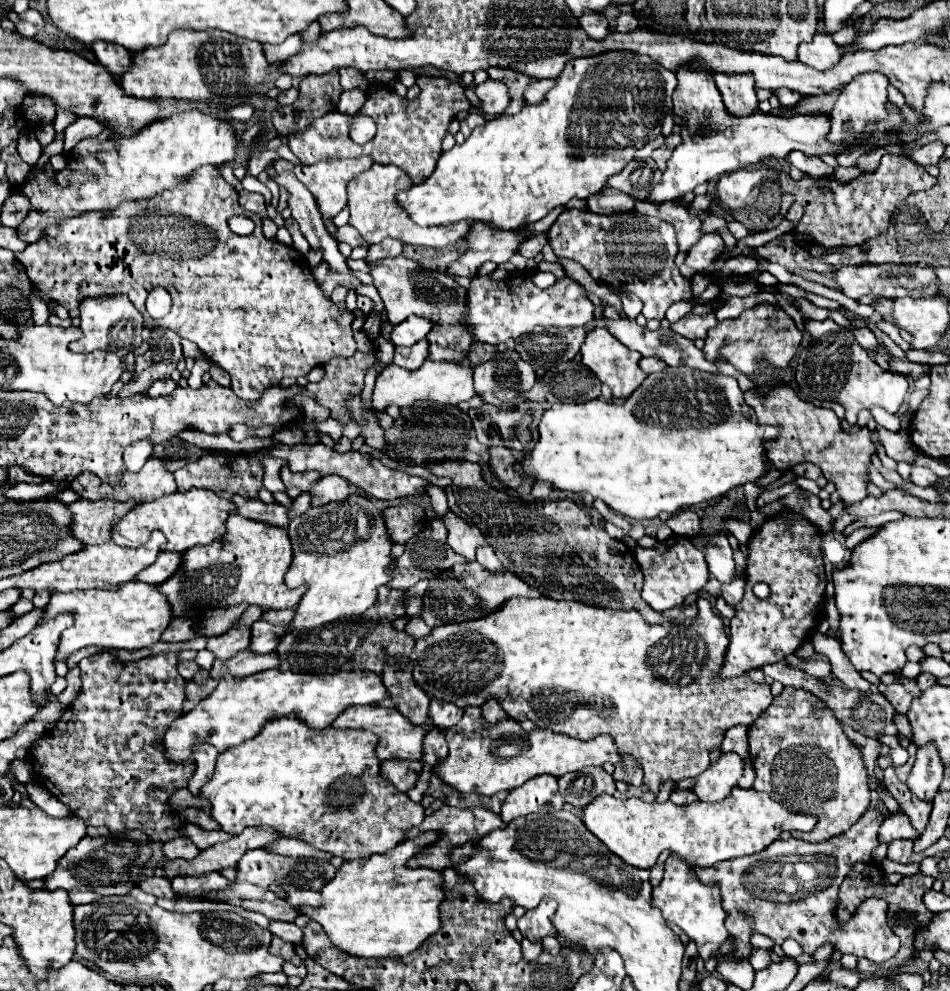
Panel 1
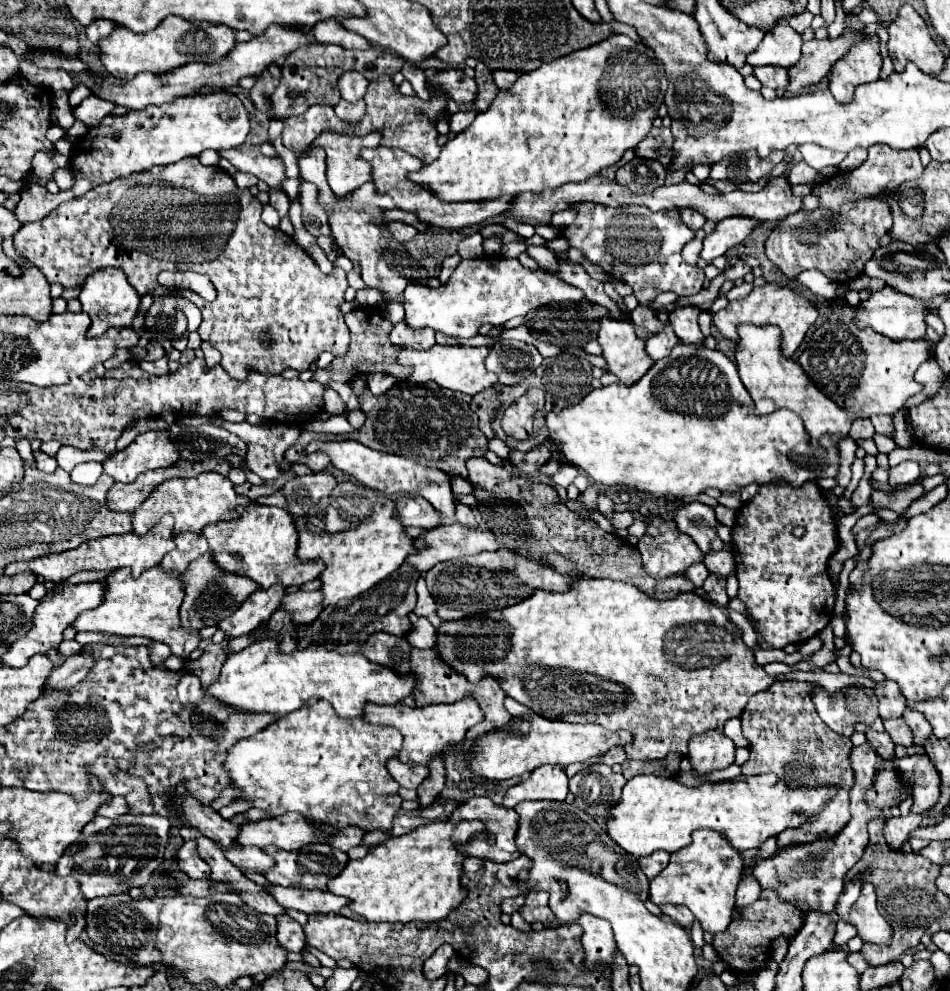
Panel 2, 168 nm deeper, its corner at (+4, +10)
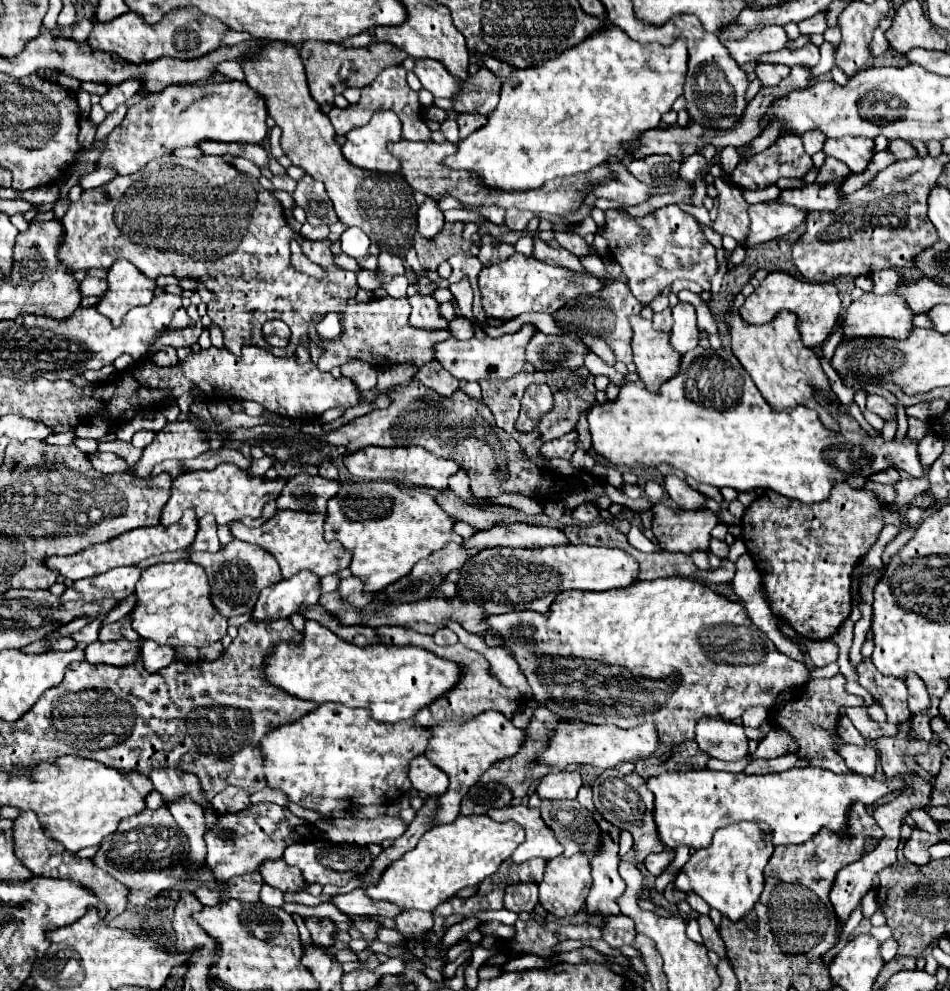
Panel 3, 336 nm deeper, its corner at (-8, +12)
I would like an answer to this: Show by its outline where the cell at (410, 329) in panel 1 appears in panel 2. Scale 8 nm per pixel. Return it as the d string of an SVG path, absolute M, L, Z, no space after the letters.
M488 256L486 260L462 260L450 280L440 288L408 284L404 290L404 308L406 322L412 328L434 328L450 336L470 338L476 336L478 328L486 322L496 326L510 318L526 316L530 310L550 302L580 302L582 298L582 290L564 284L542 268L530 270L516 258Z

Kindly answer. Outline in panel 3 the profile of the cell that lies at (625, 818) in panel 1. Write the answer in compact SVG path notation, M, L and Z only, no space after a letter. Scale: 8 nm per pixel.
M790 768L786 772L746 776L734 772L668 772L652 776L646 786L654 796L654 824L664 848L706 848L718 828L736 822L758 822L772 828L772 844L802 844L822 826L842 832L852 802L874 804L880 796L904 786L902 780L882 780L860 774L834 774L822 768Z

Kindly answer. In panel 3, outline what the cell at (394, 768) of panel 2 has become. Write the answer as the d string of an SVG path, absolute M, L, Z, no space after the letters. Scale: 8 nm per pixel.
M422 754L416 756L410 764L410 782L414 788L418 788L422 794L444 794L448 788L448 776L434 764L430 764Z

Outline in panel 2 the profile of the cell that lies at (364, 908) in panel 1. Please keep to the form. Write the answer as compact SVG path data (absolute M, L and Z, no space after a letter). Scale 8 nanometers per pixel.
M478 820L458 824L432 822L402 836L390 836L362 860L350 860L344 872L328 882L328 890L350 898L348 908L362 914L368 922L408 924L414 920L442 920L466 898L466 888L460 884L466 854L458 846L468 844L476 834L488 834Z

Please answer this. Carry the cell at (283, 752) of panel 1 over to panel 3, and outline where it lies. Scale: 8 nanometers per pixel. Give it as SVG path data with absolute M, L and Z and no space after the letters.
M336 702L320 704L300 720L274 728L272 732L268 732L268 736L264 736L264 740L260 740L266 786L284 792L288 802L300 804L322 816L332 816L332 812L340 808L342 800L352 800L354 808L382 806L390 802L392 794L394 798L398 798L400 794L410 790L412 784L408 780L408 764L414 756L426 750L426 740L430 738L428 734L430 732L414 720L384 724L372 720L364 708L348 708Z

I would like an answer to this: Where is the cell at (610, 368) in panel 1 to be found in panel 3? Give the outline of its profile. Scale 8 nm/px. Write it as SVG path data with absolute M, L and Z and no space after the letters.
M630 316L632 326L632 352L640 380L650 392L656 392L660 384L670 380L678 372L680 354L670 348L668 334L656 332L650 320Z

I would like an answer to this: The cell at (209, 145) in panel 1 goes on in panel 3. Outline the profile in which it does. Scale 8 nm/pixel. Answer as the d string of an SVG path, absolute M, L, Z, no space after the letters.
M220 82L206 86L168 86L130 106L122 124L106 138L98 168L112 168L118 175L140 172L148 162L204 140L260 144L266 134L266 104L246 82Z

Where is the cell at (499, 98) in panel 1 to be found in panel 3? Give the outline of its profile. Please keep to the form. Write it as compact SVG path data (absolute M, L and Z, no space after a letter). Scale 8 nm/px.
M418 60L414 74L420 78L422 88L430 90L436 98L454 100L456 96L460 96L460 84L464 84L464 80L456 80L450 72L446 72L444 64L436 60Z

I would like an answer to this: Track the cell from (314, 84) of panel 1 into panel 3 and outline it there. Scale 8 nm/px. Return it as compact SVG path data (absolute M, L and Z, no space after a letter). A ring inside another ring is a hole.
M304 42L300 46L300 58L304 62L308 86L312 98L318 102L322 112L326 114L334 106L334 96L342 94L346 88L362 88L370 84L380 70L386 66L402 64L406 58L406 52L402 48L396 48L388 42L376 42L372 48L342 48L340 44L320 44L320 42ZM376 52L376 58L374 58Z

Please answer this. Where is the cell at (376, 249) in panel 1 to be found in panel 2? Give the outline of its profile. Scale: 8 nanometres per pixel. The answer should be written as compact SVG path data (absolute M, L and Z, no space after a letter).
M390 222L388 224L388 230L392 230L392 236L398 240L398 242L408 242L408 240L412 240L416 234L418 234L418 230L414 228L414 226L410 226L410 224L404 224L404 222Z

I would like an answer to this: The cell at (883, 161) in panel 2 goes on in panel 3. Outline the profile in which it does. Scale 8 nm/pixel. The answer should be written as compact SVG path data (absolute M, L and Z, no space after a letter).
M894 140L890 142L888 146L888 152L894 154L898 160L904 160L904 158L912 158L912 156L918 156L916 148L912 148L912 144L904 142L904 140Z

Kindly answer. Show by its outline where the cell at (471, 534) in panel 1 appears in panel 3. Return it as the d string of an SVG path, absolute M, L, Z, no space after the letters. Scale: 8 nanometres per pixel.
M376 446L360 448L354 454L344 456L344 466L350 470L350 474L364 478L364 480L392 480L398 484L406 484L410 488L424 488L424 490L432 488L442 494L450 490L450 486L448 486L450 476L454 476L460 470L460 466L454 460L438 458L420 446L412 446L412 448L376 448Z

